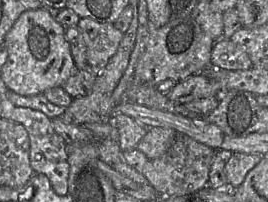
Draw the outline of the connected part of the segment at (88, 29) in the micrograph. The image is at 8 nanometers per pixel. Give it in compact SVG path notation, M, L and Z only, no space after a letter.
M80 18L77 28L85 41L88 68L97 76L117 52L124 33L112 23L89 18Z

